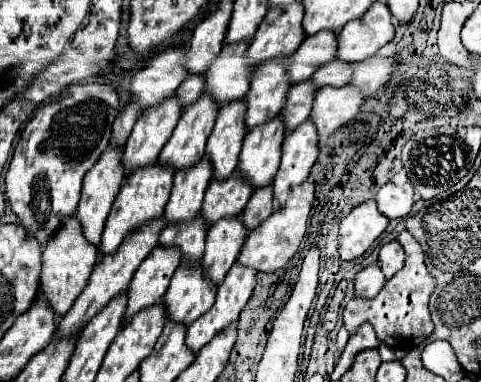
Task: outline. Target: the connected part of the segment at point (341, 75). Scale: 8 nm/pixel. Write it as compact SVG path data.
M332 60L330 64L326 64L324 68L312 74L312 84L316 88L324 88L324 86L340 88L348 84L350 76L352 76L352 64L346 64L342 60Z

